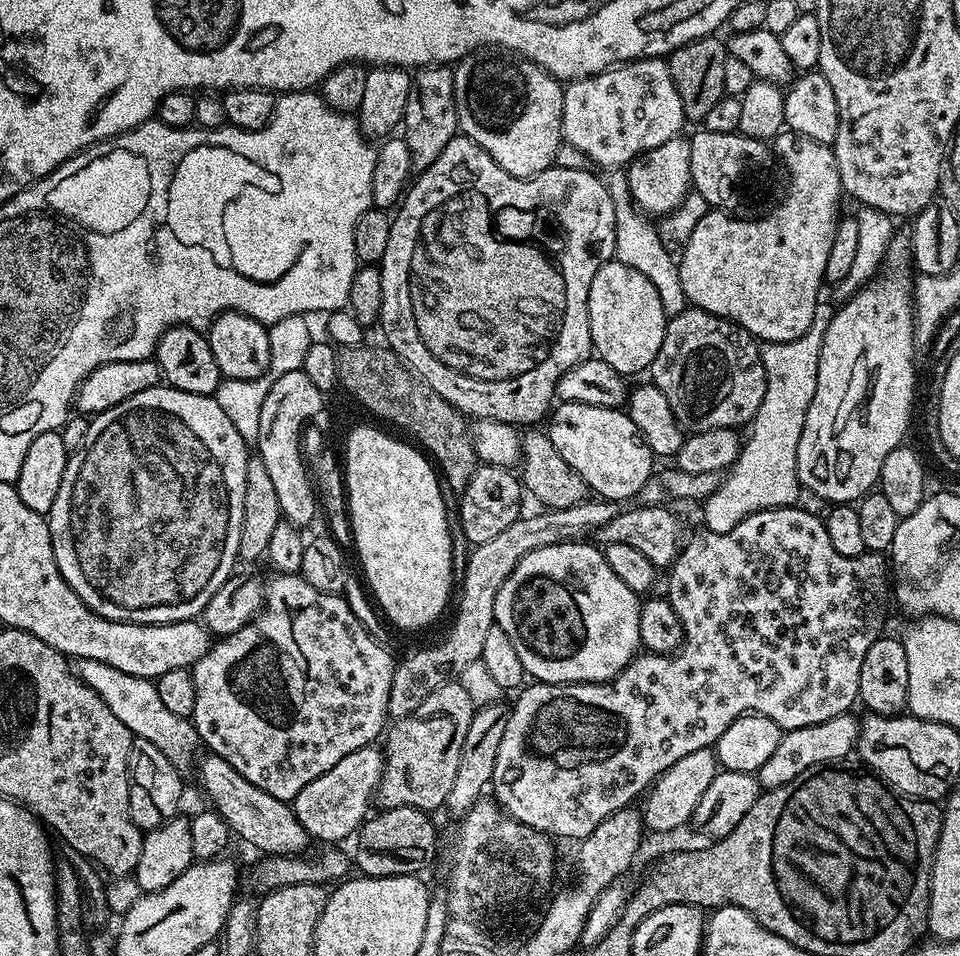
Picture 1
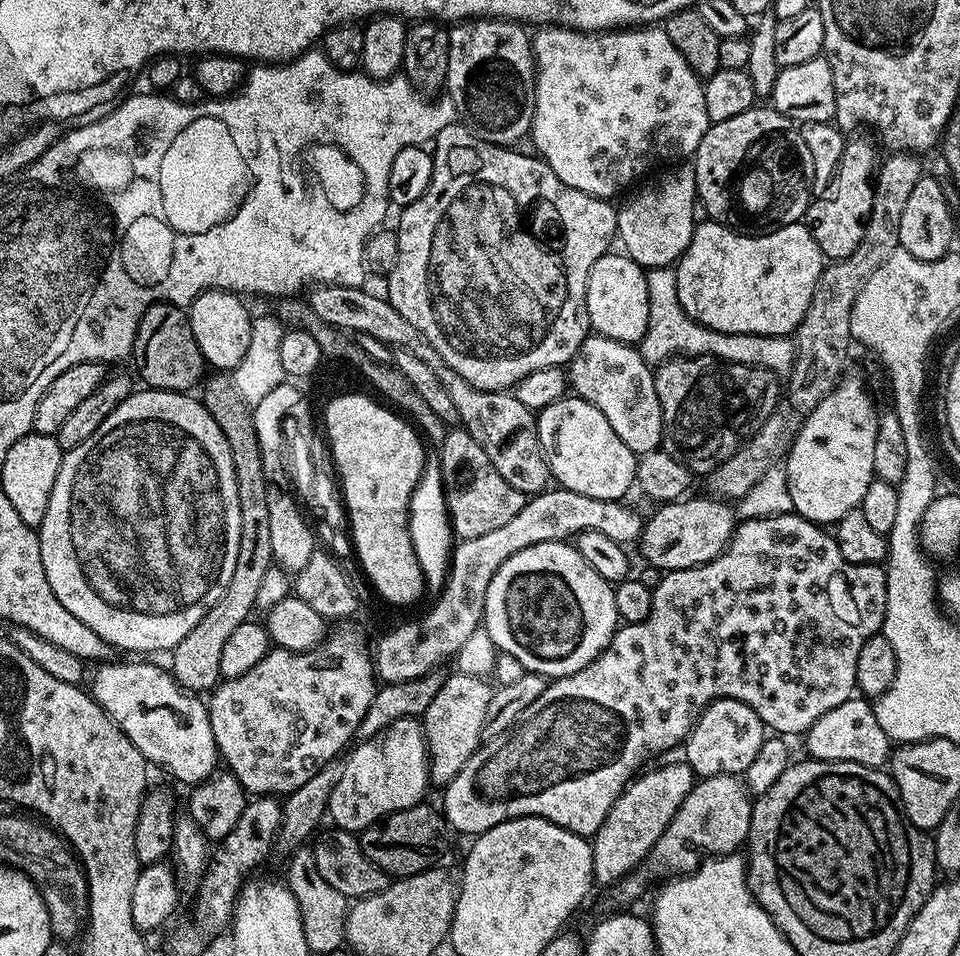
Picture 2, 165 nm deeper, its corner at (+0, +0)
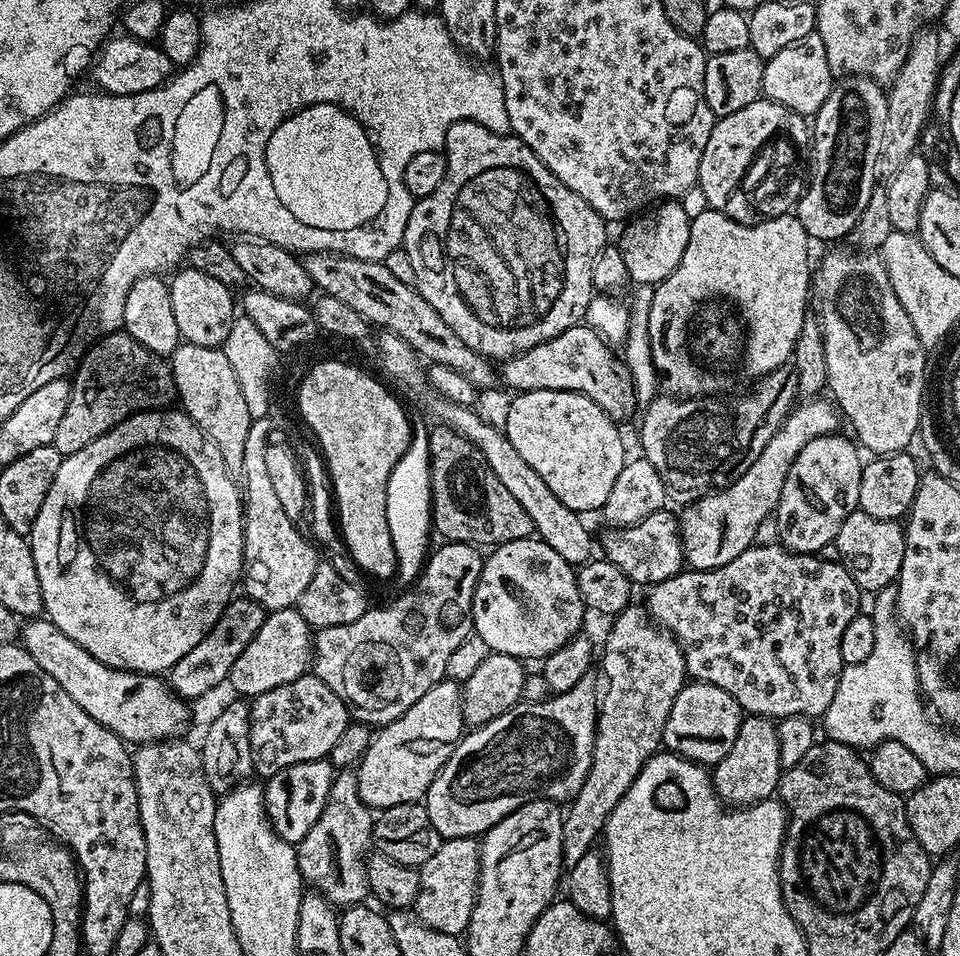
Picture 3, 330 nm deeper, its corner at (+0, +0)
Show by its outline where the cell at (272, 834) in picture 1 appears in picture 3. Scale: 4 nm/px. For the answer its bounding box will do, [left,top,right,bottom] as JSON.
[22,618,189,746]

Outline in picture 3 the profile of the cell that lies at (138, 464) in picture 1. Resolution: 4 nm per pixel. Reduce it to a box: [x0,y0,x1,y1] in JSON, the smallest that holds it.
[30,410,244,674]

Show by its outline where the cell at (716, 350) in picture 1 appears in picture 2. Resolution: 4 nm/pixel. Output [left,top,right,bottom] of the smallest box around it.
[654,356,782,474]

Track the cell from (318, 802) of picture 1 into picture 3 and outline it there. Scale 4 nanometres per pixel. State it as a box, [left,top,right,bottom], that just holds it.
[355,678,465,810]

